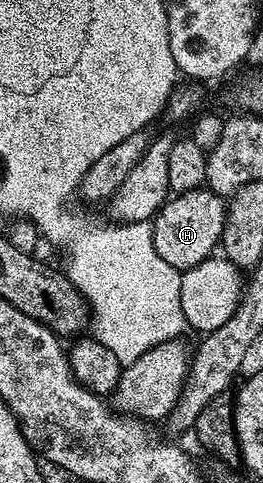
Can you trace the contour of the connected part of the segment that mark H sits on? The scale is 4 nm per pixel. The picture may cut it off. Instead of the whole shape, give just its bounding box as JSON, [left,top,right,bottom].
[151,188,226,272]

